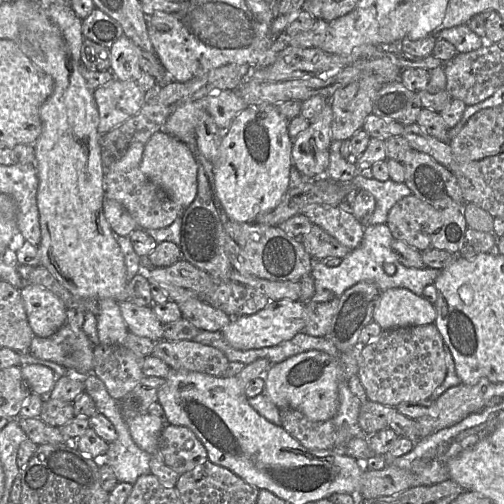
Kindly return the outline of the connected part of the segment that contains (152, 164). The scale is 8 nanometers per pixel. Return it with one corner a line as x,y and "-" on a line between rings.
155,132
144,145
139,164
141,172
159,186
173,201
188,207
197,194
197,163
187,144
162,132

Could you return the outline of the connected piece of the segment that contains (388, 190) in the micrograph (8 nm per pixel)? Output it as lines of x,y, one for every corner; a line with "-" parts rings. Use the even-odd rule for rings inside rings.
356,175
351,183
354,189
366,190
375,198
375,208
368,220
369,225
387,223
387,217
393,205
412,194
404,182
396,183
390,178
382,182
375,178
364,178

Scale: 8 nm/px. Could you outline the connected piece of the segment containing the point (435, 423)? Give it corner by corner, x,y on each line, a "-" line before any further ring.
481,380
477,385
461,383
446,390
423,416
415,420
417,440
454,426
485,409
485,392
489,384
488,380

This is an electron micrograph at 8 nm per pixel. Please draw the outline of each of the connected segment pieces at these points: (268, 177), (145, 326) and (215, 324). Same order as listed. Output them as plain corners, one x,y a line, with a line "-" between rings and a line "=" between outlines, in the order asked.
253,104
241,111
232,120
230,126
223,130
218,157
214,161
213,174
216,195
229,220
256,223
256,218
273,210
288,191
293,143
288,133
288,123
289,121
279,113
277,105
=
125,300
119,302
119,308
129,332
154,342
163,339
164,324
158,319
151,306
138,306
=
193,298
177,304
182,316
202,331
222,331
232,321
226,313
199,299

